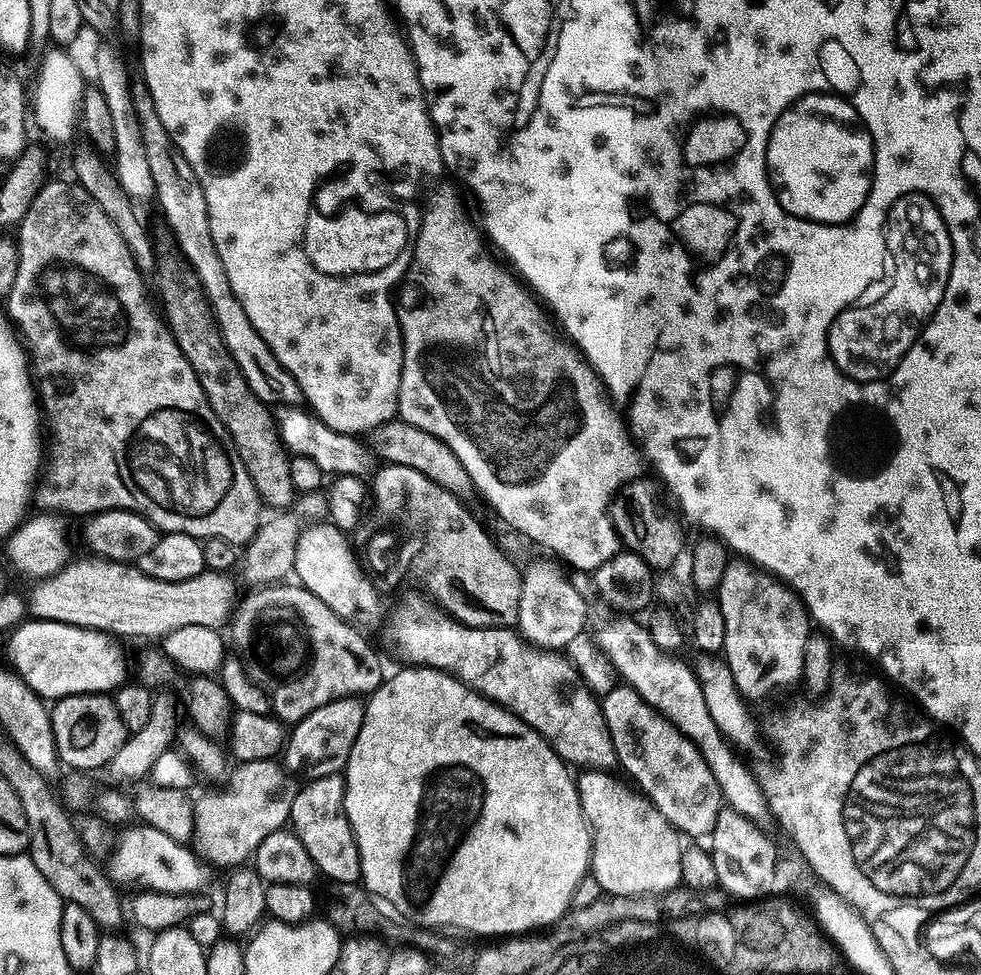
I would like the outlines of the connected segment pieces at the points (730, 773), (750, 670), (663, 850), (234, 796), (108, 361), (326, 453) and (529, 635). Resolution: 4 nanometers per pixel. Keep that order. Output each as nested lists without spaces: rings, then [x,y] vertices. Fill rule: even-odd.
[[[628,614],[613,615],[613,620],[604,620],[600,629],[594,632],[596,645],[600,647],[606,658],[615,668],[617,677],[627,687],[634,689],[647,704],[654,706],[674,725],[706,758],[706,766],[710,766],[710,774],[714,774],[714,782],[718,782],[718,790],[723,803],[733,808],[759,826],[767,825],[770,820],[768,800],[759,779],[752,777],[752,772],[739,760],[737,749],[729,744],[728,739],[714,726],[714,718],[710,718],[710,710],[706,706],[706,698],[702,694],[700,679],[696,676],[693,665],[683,664],[675,655],[658,650],[654,646],[654,638],[647,627],[638,619]]]
[[[736,558],[726,566],[726,574],[722,574],[722,582],[714,593],[714,599],[726,621],[726,642],[722,659],[730,666],[730,674],[734,674],[734,686],[745,701],[768,700],[775,692],[780,692],[791,684],[801,683],[802,658],[806,654],[806,642],[810,635],[810,617],[799,596],[791,588],[757,568],[755,564]]]
[[[584,770],[579,775],[576,780],[576,789],[580,795],[580,805],[584,816],[588,820],[588,827],[592,829],[590,874],[594,878],[598,878],[601,893],[611,897],[625,896],[629,898],[656,896],[661,894],[660,892],[668,891],[671,893],[673,891],[671,888],[675,884],[681,883],[681,833],[677,832],[672,827],[672,823],[639,791],[633,790],[623,779],[615,780],[611,771]]]
[[[275,759],[246,762],[237,769],[228,788],[197,799],[194,804],[197,833],[194,838],[195,851],[211,865],[218,864],[225,870],[251,861],[262,840],[289,823],[298,791],[297,777]]]
[[[49,179],[38,190],[34,202],[30,202],[30,210],[26,210],[26,218],[18,225],[18,274],[14,278],[14,286],[6,298],[6,315],[14,325],[28,353],[28,363],[38,397],[38,403],[45,425],[52,427],[52,456],[45,455],[42,460],[42,471],[34,485],[34,504],[37,509],[48,514],[63,514],[65,517],[80,516],[87,518],[97,512],[109,512],[112,508],[125,508],[128,512],[136,512],[145,516],[161,533],[181,532],[190,534],[203,542],[210,538],[226,538],[237,546],[244,546],[252,540],[262,523],[260,508],[262,501],[258,490],[254,490],[254,482],[242,462],[242,458],[232,447],[232,439],[222,426],[218,414],[210,406],[206,394],[202,390],[202,382],[194,374],[190,362],[182,354],[182,350],[172,339],[172,330],[156,313],[148,292],[144,289],[145,277],[136,268],[134,258],[114,222],[94,202],[94,198],[78,182],[67,184],[64,180]]]
[[[288,402],[284,408],[276,408],[274,415],[276,417],[276,428],[280,431],[280,441],[288,449],[292,456],[305,456],[311,458],[314,463],[321,468],[325,474],[337,474],[341,476],[367,477],[373,471],[374,457],[371,447],[364,444],[363,439],[356,436],[347,436],[338,430],[330,430],[326,422],[322,422],[316,416],[316,413],[307,407],[297,406],[295,403]]]
[[[534,564],[522,572],[522,602],[518,602],[516,624],[520,635],[536,648],[567,649],[569,642],[586,628],[588,604],[584,601],[585,593],[576,590],[565,569],[560,568],[552,564]]]

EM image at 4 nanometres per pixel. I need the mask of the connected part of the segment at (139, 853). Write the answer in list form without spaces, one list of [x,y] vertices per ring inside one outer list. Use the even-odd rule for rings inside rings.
[[[143,822],[133,823],[121,832],[106,866],[117,885],[137,884],[135,887],[140,890],[152,889],[172,895],[200,894],[205,891],[209,865],[188,844],[179,844],[170,838],[170,834],[162,834],[162,830]]]

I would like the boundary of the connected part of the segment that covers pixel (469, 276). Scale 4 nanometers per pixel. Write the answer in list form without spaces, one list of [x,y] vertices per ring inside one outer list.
[[[448,188],[438,189],[429,198],[428,206],[426,202],[422,213],[420,232],[417,234],[416,244],[411,247],[408,275],[399,289],[396,309],[396,316],[400,320],[400,333],[404,339],[404,361],[398,390],[399,419],[410,422],[410,426],[418,426],[418,430],[426,430],[426,434],[434,434],[434,438],[446,442],[454,458],[462,462],[471,487],[480,491],[481,498],[508,523],[505,525],[511,531],[519,532],[525,541],[532,543],[533,540],[534,543],[549,548],[554,555],[565,560],[563,563],[569,569],[592,574],[596,568],[621,551],[620,536],[611,524],[608,513],[609,502],[622,485],[641,475],[642,453],[632,439],[625,421],[621,417],[619,420],[619,413],[610,403],[596,371],[563,335],[558,334],[557,329],[550,323],[549,313],[542,307],[539,299],[521,283],[515,271],[493,255],[481,229],[474,223],[473,217],[472,220],[468,217],[459,194]]]

